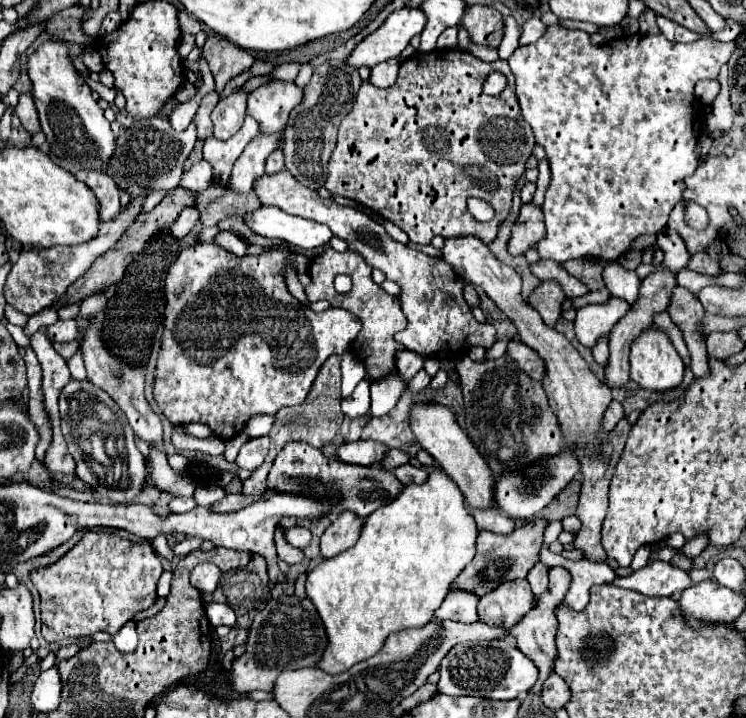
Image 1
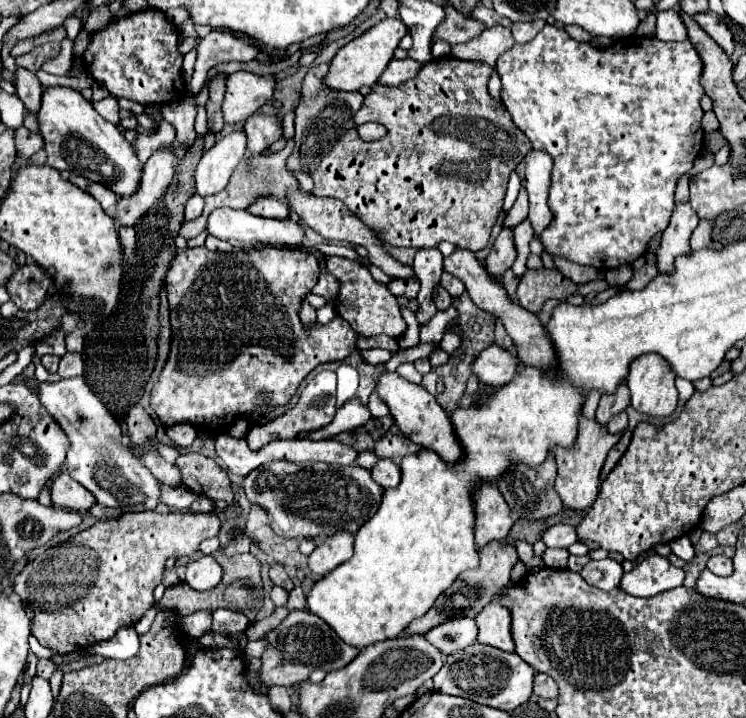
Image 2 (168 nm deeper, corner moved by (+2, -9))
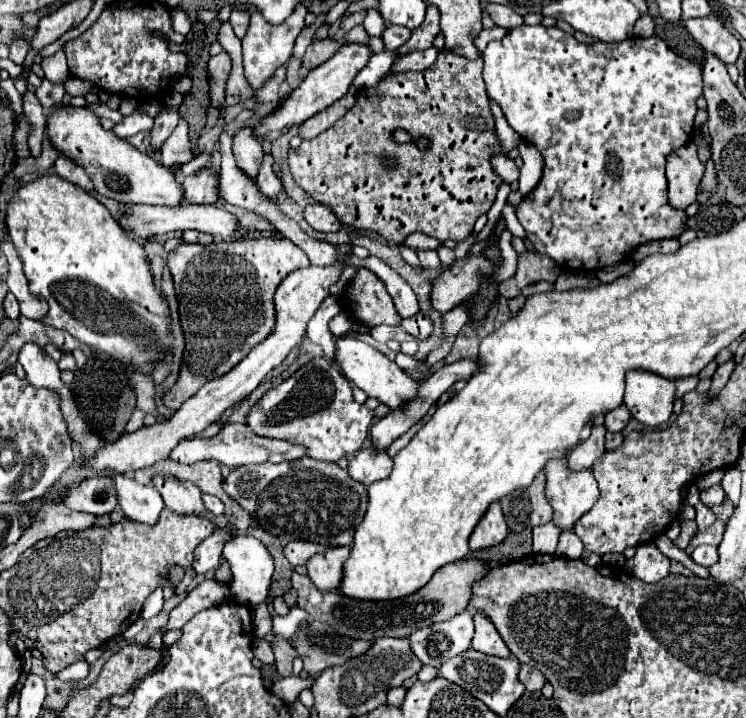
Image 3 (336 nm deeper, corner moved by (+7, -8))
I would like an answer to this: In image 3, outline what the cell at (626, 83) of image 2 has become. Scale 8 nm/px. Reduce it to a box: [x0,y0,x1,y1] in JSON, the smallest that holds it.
[483,25,703,271]

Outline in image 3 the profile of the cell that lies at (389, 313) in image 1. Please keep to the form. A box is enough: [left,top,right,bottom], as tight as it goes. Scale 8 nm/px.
[345,269,401,327]

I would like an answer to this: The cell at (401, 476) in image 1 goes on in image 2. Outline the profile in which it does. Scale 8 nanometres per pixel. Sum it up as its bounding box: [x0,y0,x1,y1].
[372,460,402,488]

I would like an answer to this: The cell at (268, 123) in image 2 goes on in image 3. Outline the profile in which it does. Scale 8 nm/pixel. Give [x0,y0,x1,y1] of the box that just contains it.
[233,127,263,181]

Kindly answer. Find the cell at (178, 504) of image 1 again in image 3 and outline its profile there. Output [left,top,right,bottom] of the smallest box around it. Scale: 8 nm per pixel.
[203,495,223,515]

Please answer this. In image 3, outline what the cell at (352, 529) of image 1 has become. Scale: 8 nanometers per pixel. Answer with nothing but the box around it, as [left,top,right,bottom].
[307,547,349,591]

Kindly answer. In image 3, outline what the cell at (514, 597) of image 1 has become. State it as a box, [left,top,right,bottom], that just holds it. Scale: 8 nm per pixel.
[471,613,511,657]

